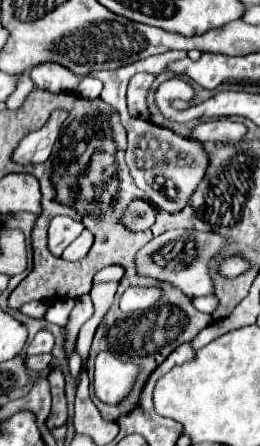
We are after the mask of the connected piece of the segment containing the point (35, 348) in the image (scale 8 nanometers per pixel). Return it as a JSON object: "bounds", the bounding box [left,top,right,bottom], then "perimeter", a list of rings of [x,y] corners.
{"bounds":[27,330,55,354],"perimeter":[[[39,330],[31,344],[27,346],[27,354],[47,354],[53,350],[53,344],[55,344],[53,334],[49,330]]]}

